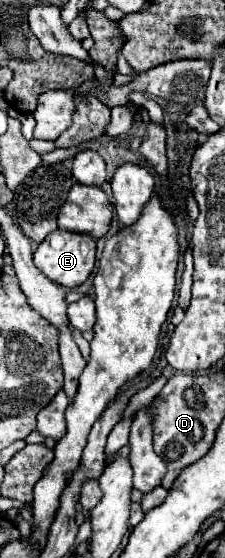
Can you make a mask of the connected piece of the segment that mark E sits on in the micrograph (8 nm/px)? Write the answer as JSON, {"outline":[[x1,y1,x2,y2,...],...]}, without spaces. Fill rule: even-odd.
{"outline":[[55,230,47,240,43,240,35,254,33,254,35,266,53,282,65,286,65,288,75,288,81,286,93,272,95,266,95,240,85,234,77,232,65,232,65,230]]}

